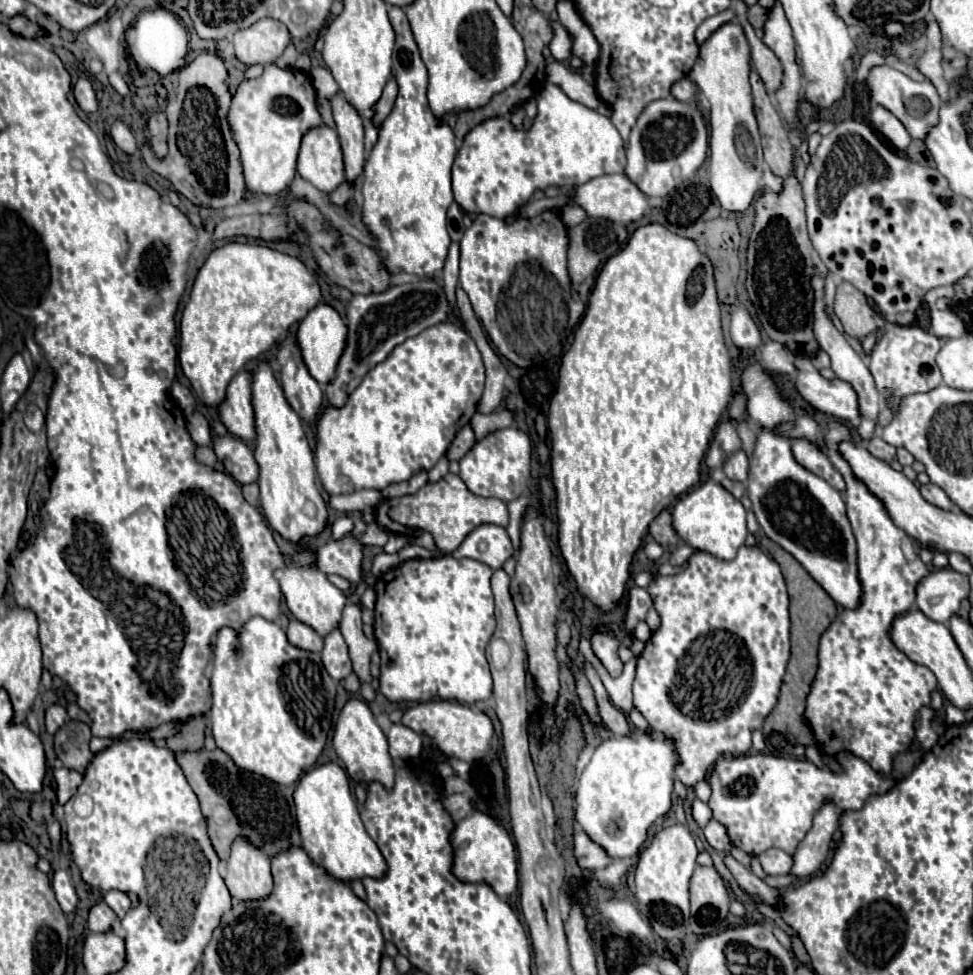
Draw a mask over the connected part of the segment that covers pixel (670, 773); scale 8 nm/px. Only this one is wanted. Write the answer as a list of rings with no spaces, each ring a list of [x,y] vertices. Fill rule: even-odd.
[[[633,729],[631,737],[617,737],[613,735],[595,749],[589,765],[579,777],[577,793],[575,793],[575,821],[583,827],[583,831],[601,845],[611,859],[625,859],[633,857],[639,851],[639,845],[647,837],[647,829],[667,811],[671,809],[671,795],[673,795],[673,777],[675,777],[677,753],[673,743],[659,733],[643,733]]]

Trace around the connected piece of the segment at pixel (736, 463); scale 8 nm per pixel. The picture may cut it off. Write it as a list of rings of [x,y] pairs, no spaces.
[[[745,451],[733,453],[733,455],[727,459],[725,467],[723,467],[725,475],[727,475],[731,481],[741,481],[741,483],[747,481],[747,469],[749,469],[749,461],[747,461]]]

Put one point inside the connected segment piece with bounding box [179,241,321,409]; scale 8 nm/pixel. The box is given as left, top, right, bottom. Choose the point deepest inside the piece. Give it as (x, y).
(245, 298)

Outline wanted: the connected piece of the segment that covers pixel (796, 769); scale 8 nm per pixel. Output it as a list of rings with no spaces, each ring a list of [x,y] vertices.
[[[845,751],[835,758],[842,765],[841,775],[835,775],[829,769],[817,769],[811,761],[761,753],[719,757],[707,779],[711,785],[709,807],[713,819],[727,829],[731,843],[749,855],[759,855],[771,847],[781,847],[785,853],[793,855],[799,841],[811,829],[813,815],[825,801],[834,803],[841,811],[857,811],[871,795],[887,793],[893,787],[893,779],[873,773],[862,759]]]

